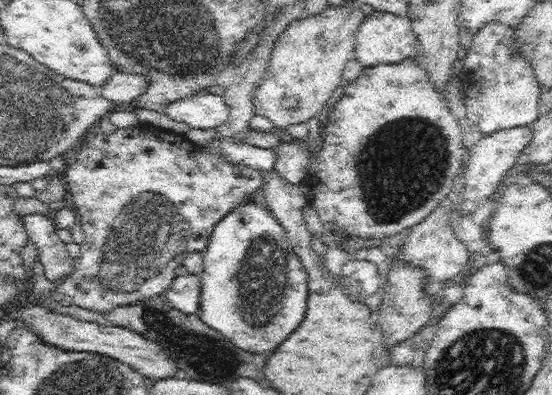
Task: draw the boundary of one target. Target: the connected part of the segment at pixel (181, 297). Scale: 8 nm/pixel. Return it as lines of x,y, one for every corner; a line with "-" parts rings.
188,273
177,276
164,293
174,308
194,314
201,310
201,290
200,275

